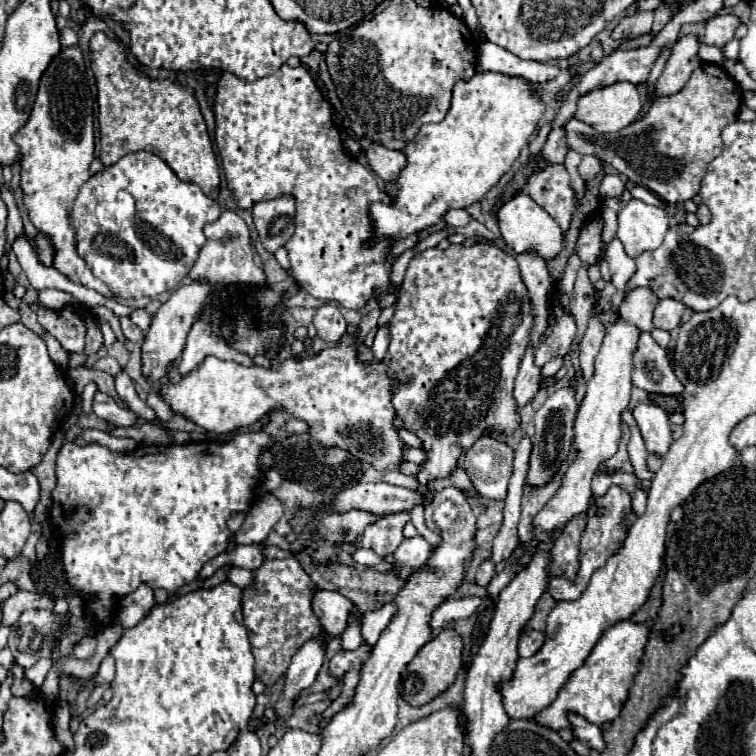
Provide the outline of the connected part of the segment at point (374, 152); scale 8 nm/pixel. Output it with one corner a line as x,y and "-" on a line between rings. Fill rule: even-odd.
370,144
366,150
366,158
370,168
386,182
392,182
398,178
398,172
404,168
406,158
398,150
390,150
382,144

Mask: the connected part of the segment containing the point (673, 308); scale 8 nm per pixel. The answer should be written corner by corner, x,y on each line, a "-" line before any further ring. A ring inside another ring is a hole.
660,300
654,310
654,328
660,330
674,330
680,324
686,306
678,304
676,300

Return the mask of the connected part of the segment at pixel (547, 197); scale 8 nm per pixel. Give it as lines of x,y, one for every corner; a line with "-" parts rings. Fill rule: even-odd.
546,164
544,168
532,170
526,182
526,194
538,202
562,230
570,228
576,198
564,164

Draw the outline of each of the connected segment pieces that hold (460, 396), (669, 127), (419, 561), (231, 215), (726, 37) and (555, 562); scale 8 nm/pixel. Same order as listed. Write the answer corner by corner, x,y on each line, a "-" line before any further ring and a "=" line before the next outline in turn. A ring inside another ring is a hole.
474,242
472,246
452,244
448,250
430,248
414,254
388,324
390,346
384,360
390,378
396,378
392,384
394,410
402,418
404,428
422,440
426,462
414,474
422,486
438,478
448,478
458,468
458,458
486,430
500,432
502,436
514,436
520,430
520,410
512,392
518,364
528,346
530,324
530,300
518,262
498,246
490,242
=
702,64
692,72
682,92
670,96
670,100
658,100
642,120
630,124
630,128
622,128
622,132
602,134
580,120
570,120
566,126
568,146
580,154
600,158
630,182
658,194
664,202
682,204
700,190
706,166
722,152
720,132
736,122
740,102
742,90
730,76
716,64
-
664,158
674,166
656,166
656,160
662,162
=
422,536
404,538
402,544
398,546
398,550
394,552
394,558
398,562
398,566
394,570
406,578
412,572
412,568
424,566
430,560
432,550
434,550
432,544
428,540
424,540
=
222,212
222,216
214,224
206,224
204,228
206,244
200,250
198,262
190,270
192,280
206,278
212,284
256,284
256,286
266,286
266,274
264,270
252,262
252,242
250,242
250,232
246,222
236,214
236,212
=
734,14
716,16
716,18
712,18
712,20
706,22
704,42
710,44
710,46
722,48
726,42
730,42
734,38
734,32
736,32
738,26
740,26
740,20
=
578,516
578,520
574,520
574,524
568,524
564,532
558,536
552,548
552,564
550,564
552,576
566,576
570,580
576,576
578,542
584,526
586,526
586,516

